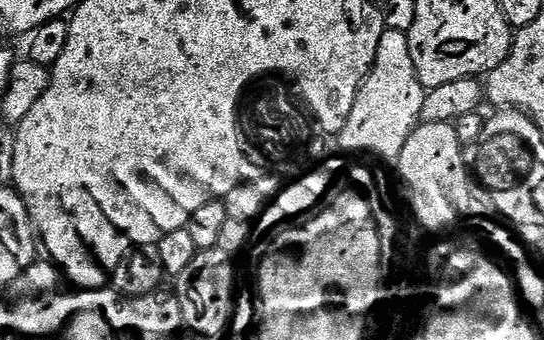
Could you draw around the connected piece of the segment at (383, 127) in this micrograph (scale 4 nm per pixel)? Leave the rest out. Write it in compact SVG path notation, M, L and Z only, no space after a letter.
M384 29L381 44L377 44L377 56L371 65L367 78L359 85L359 91L353 104L353 112L349 112L349 120L345 128L337 136L337 142L343 150L368 150L371 154L380 154L383 158L398 159L401 148L405 148L405 140L419 125L419 113L425 91L417 76L417 68L413 68L413 56L409 56L409 40L406 29Z

